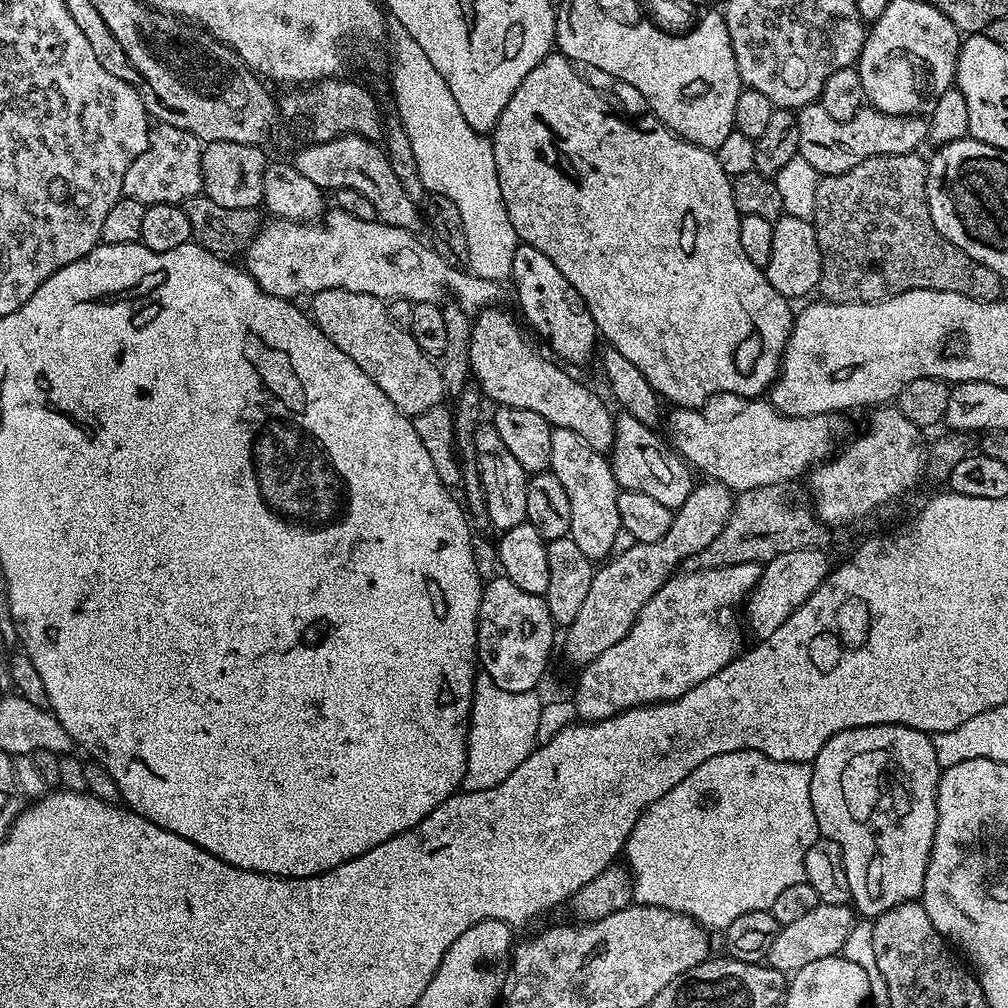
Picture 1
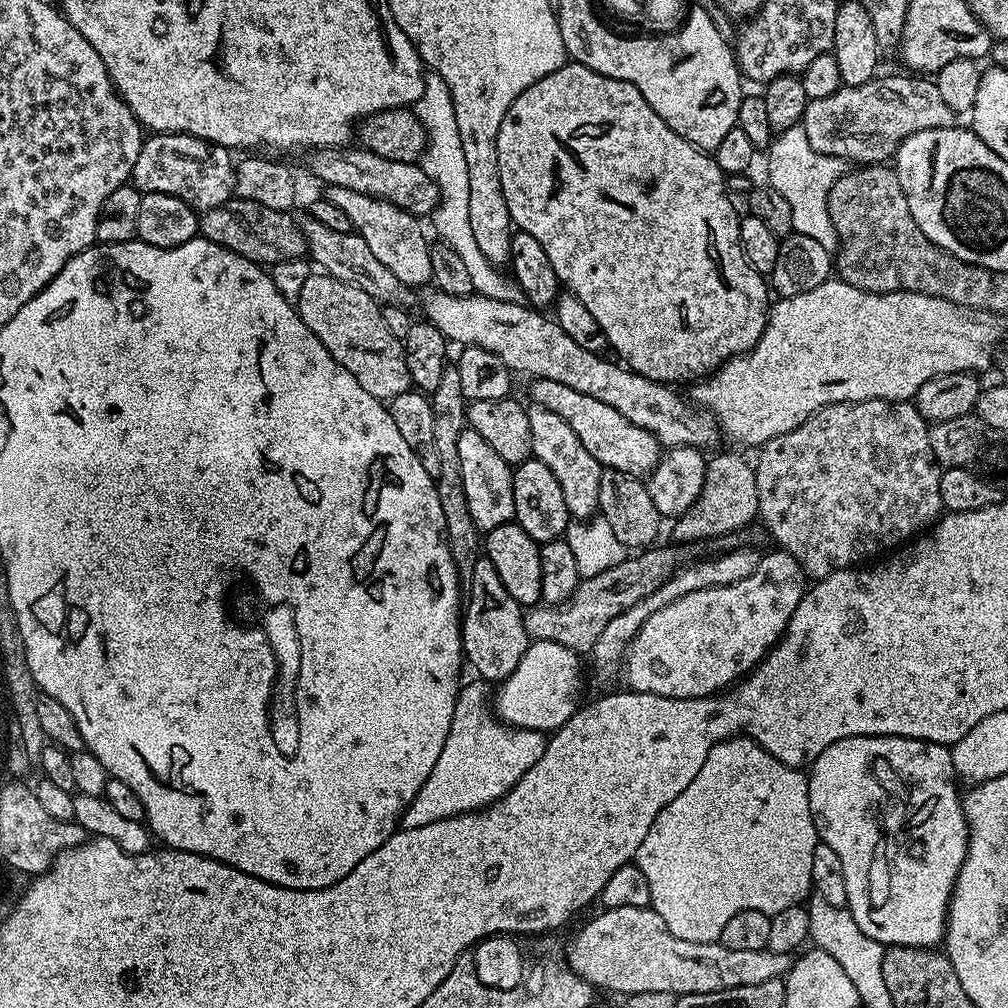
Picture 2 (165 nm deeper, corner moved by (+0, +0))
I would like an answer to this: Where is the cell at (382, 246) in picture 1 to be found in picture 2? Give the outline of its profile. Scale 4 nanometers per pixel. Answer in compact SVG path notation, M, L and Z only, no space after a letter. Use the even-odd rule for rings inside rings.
M433 290L424 296L424 312L428 315L425 316L427 323L435 326L453 345L490 350L490 354L498 354L513 373L525 372L528 378L562 382L562 386L570 386L570 390L590 394L590 398L598 398L598 402L606 402L606 406L630 418L634 426L650 430L661 445L708 450L711 444L722 440L715 419L709 413L697 410L685 397L684 401L675 387L633 372L615 359L607 360L607 355L582 350L582 346L568 337L551 315L527 303L511 304L509 300L478 295L451 296Z

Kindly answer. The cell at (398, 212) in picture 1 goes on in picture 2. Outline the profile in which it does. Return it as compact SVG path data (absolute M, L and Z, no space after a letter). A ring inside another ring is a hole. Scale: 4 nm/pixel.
M331 185L327 189L326 199L334 202L350 218L353 229L366 238L366 246L370 246L374 258L398 278L398 282L408 285L416 290L419 284L433 279L432 252L428 248L428 240L424 237L424 228L417 217L412 216L406 210L394 206L389 200L379 200L377 196L358 194L358 190L348 190L346 186Z

